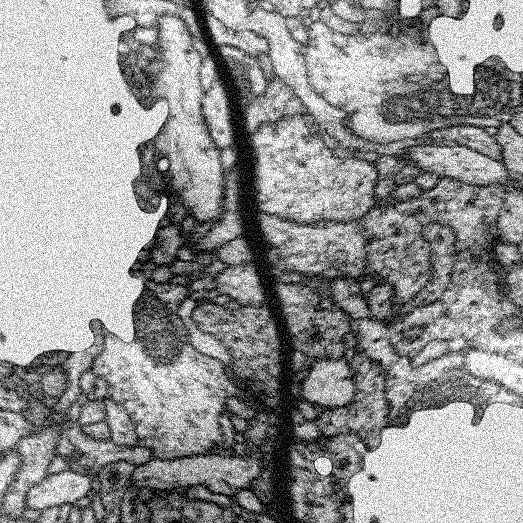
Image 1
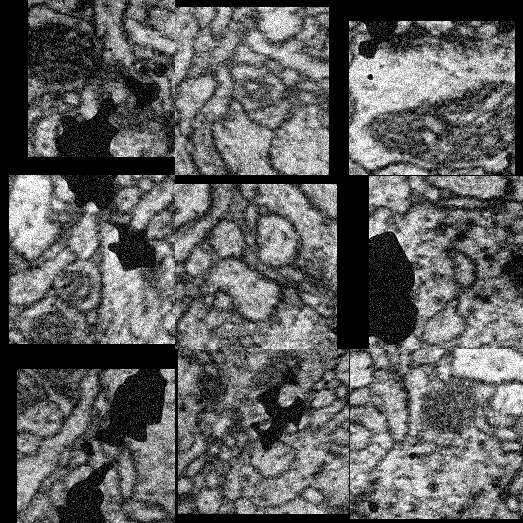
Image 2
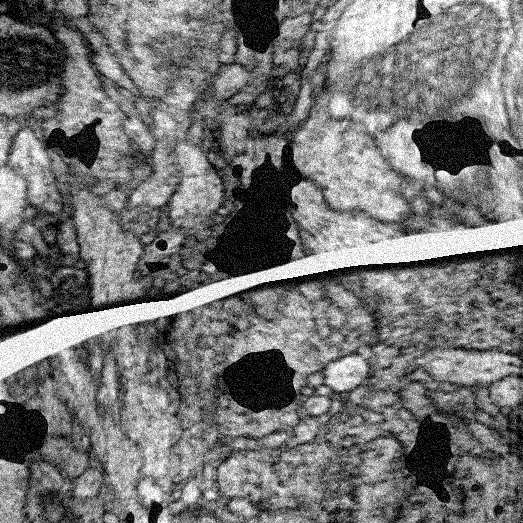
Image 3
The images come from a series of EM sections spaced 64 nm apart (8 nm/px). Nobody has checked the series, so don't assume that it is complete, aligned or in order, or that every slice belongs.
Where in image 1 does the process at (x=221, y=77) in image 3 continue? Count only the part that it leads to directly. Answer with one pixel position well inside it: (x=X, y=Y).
(x=221, y=110)

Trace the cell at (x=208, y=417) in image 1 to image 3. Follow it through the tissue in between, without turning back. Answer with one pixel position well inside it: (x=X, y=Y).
(x=154, y=421)

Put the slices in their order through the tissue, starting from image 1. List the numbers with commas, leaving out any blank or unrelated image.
1, 2, 3

